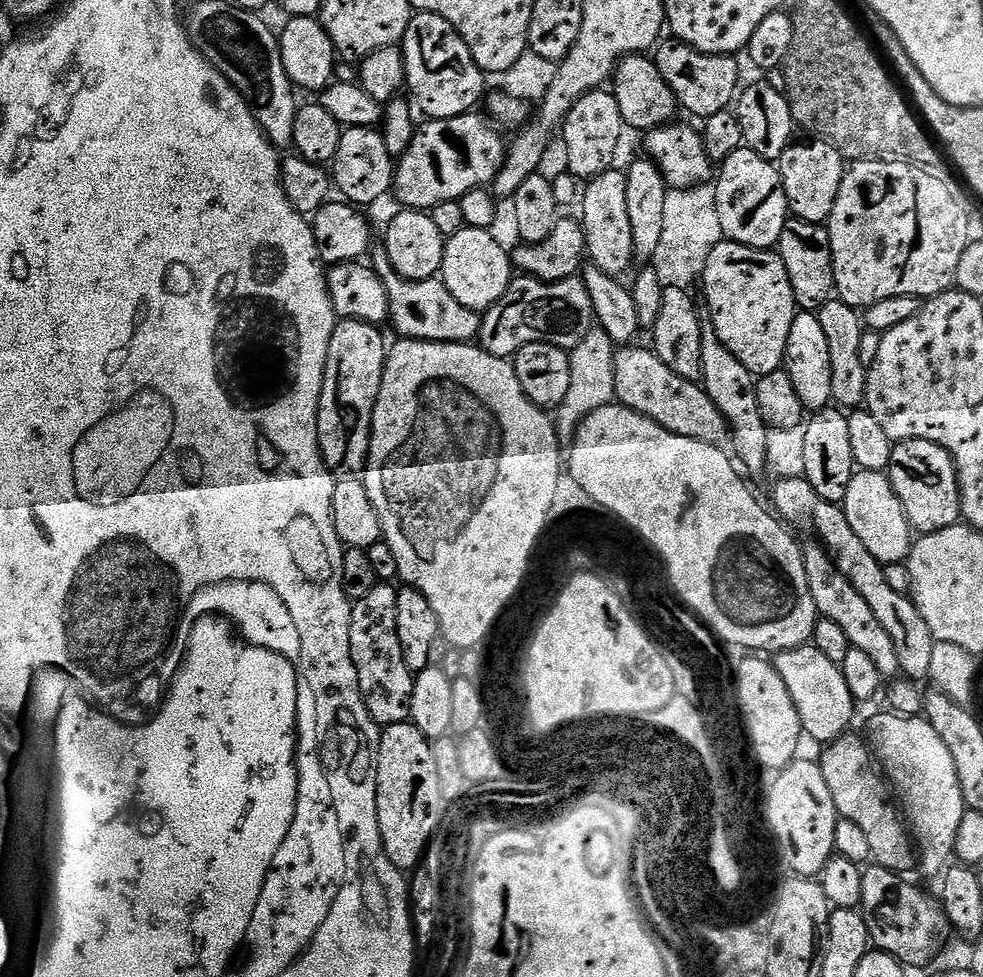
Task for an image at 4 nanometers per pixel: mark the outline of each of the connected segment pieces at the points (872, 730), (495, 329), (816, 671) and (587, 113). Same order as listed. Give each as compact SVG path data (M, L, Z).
M891 710L883 711L868 720L867 739L871 751L902 809L903 819L910 825L911 835L915 837L919 871L939 877L953 859L958 826L962 826L966 811L954 758L923 715L899 716Z
M520 274L509 284L506 294L502 294L502 298L498 298L498 302L494 302L483 313L478 344L490 354L505 358L515 357L516 352L522 350L522 346L531 344L549 344L571 350L578 346L587 332L594 327L595 318L590 294L579 275L565 280L535 280L532 276Z
M805 646L778 652L774 656L774 665L783 682L786 682L786 690L790 690L790 698L794 698L801 729L807 735L809 732L820 746L831 744L851 729L848 727L852 724L854 701L850 686L846 686L846 678L840 666L830 662L822 650L815 646Z
M608 90L588 92L572 107L562 125L564 152L568 155L568 168L581 182L589 182L603 172L610 171L617 163L616 151L626 133L624 115L615 95Z

